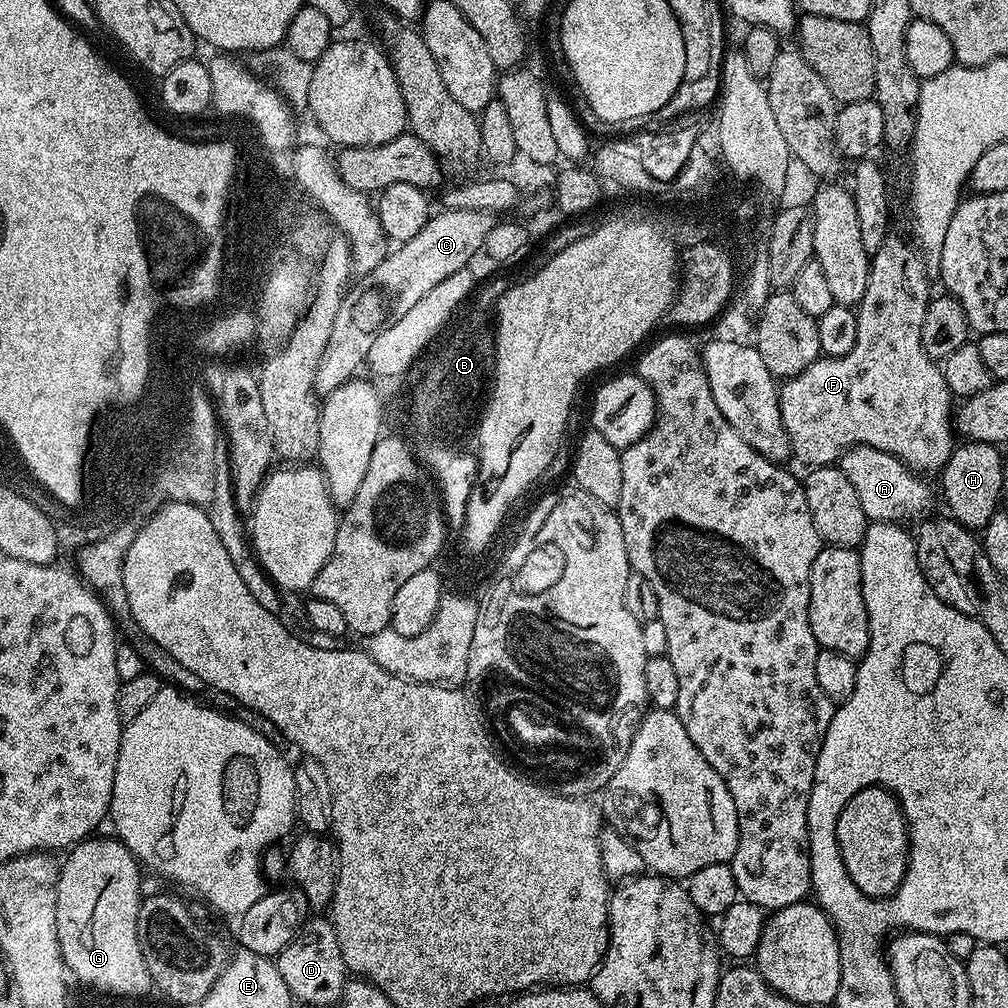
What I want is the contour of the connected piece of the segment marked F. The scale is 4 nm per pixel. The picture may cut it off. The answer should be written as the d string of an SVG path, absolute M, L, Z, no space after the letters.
M889 234L886 242L882 242L881 248L870 256L870 267L868 270L868 281L866 282L866 294L860 299L855 309L856 321L858 322L858 338L854 338L854 346L850 354L845 356L821 355L819 360L814 361L806 370L802 370L797 376L787 377L779 385L780 390L780 413L782 414L782 426L790 438L792 456L800 459L802 463L812 468L832 466L839 461L845 449L852 448L858 444L874 446L874 450L882 450L894 458L898 458L906 467L917 474L939 473L940 469L950 458L954 447L954 397L952 391L946 386L946 378L941 365L928 357L922 350L922 318L926 318L930 291L928 292L928 276L930 270L925 267L923 257L913 245L908 246L902 237Z

